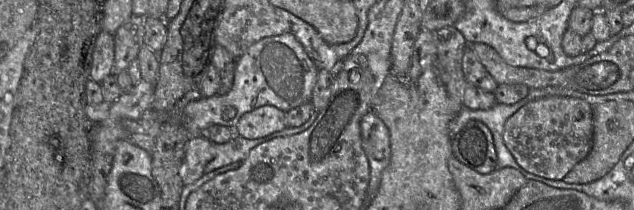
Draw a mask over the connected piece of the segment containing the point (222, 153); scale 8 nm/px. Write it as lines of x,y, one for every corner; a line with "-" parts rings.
230,127
230,129
232,138
226,143
215,144
216,155
206,164
205,173
214,171
222,166
244,161
254,147
264,142
262,137
246,139
238,134
235,127

